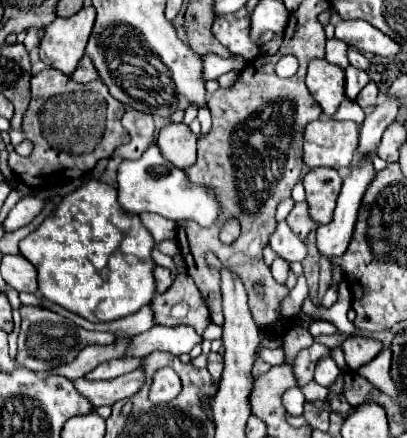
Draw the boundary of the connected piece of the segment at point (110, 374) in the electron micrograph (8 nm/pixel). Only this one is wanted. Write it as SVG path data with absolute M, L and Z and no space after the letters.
M118 358L118 360L108 360L104 364L100 364L98 368L94 368L86 378L90 380L112 380L118 378L126 372L136 370L140 364L140 358Z

